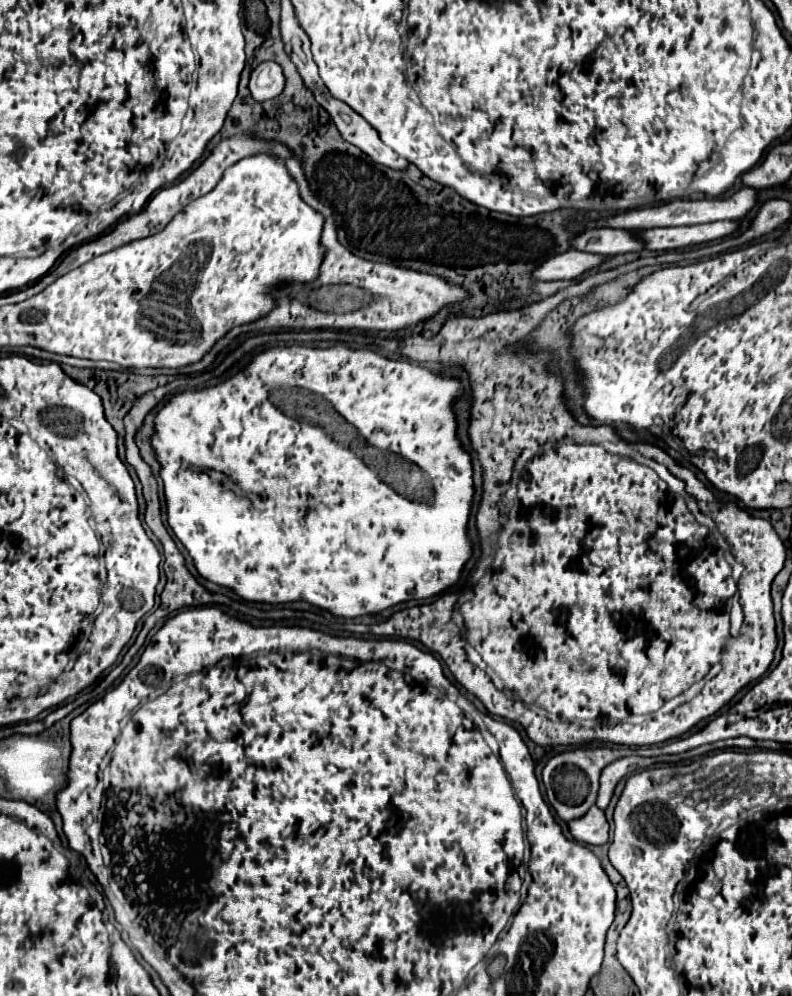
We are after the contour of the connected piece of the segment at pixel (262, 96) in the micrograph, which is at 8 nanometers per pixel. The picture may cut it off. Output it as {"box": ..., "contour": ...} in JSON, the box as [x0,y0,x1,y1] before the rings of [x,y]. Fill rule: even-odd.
{"box":[250,61,284,103],"contour":[[[266,61],[266,63],[260,63],[252,71],[250,91],[258,103],[278,97],[282,93],[282,89],[284,89],[284,75],[282,75],[282,67],[278,63]]]}

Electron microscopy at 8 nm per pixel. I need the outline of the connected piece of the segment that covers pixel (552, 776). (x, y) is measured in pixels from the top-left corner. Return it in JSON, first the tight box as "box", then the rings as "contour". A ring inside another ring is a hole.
{"box":[542,747,634,821],"contour":[[[576,747],[576,749],[558,753],[552,759],[548,759],[548,763],[542,771],[542,777],[544,777],[548,803],[554,807],[558,817],[564,819],[564,821],[582,817],[596,803],[600,771],[608,763],[612,763],[614,759],[620,759],[620,757],[626,757],[626,755],[634,755],[634,749],[630,749],[630,747],[620,747],[620,749],[612,749],[612,747]]]}

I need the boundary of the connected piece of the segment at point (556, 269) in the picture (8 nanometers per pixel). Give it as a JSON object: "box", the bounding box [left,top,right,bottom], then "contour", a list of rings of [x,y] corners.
{"box":[532,249,606,281],"contour":[[[568,249],[556,257],[550,257],[544,261],[544,265],[536,267],[536,273],[532,277],[536,281],[556,281],[556,279],[576,279],[580,273],[600,265],[606,257],[604,255],[592,255],[576,249]]]}

